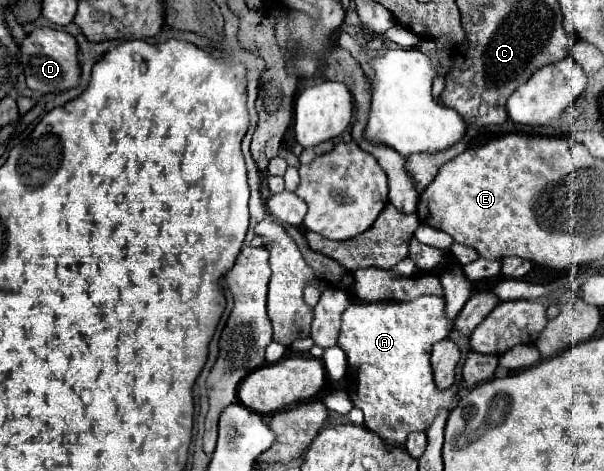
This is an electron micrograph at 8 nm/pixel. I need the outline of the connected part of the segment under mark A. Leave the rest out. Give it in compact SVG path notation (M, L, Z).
M417 297L413 301L393 303L351 303L341 315L339 347L347 355L347 387L355 407L365 413L365 427L375 431L389 445L403 445L409 431L425 431L441 407L453 409L457 403L457 387L439 391L433 381L429 351L449 335L443 297Z

